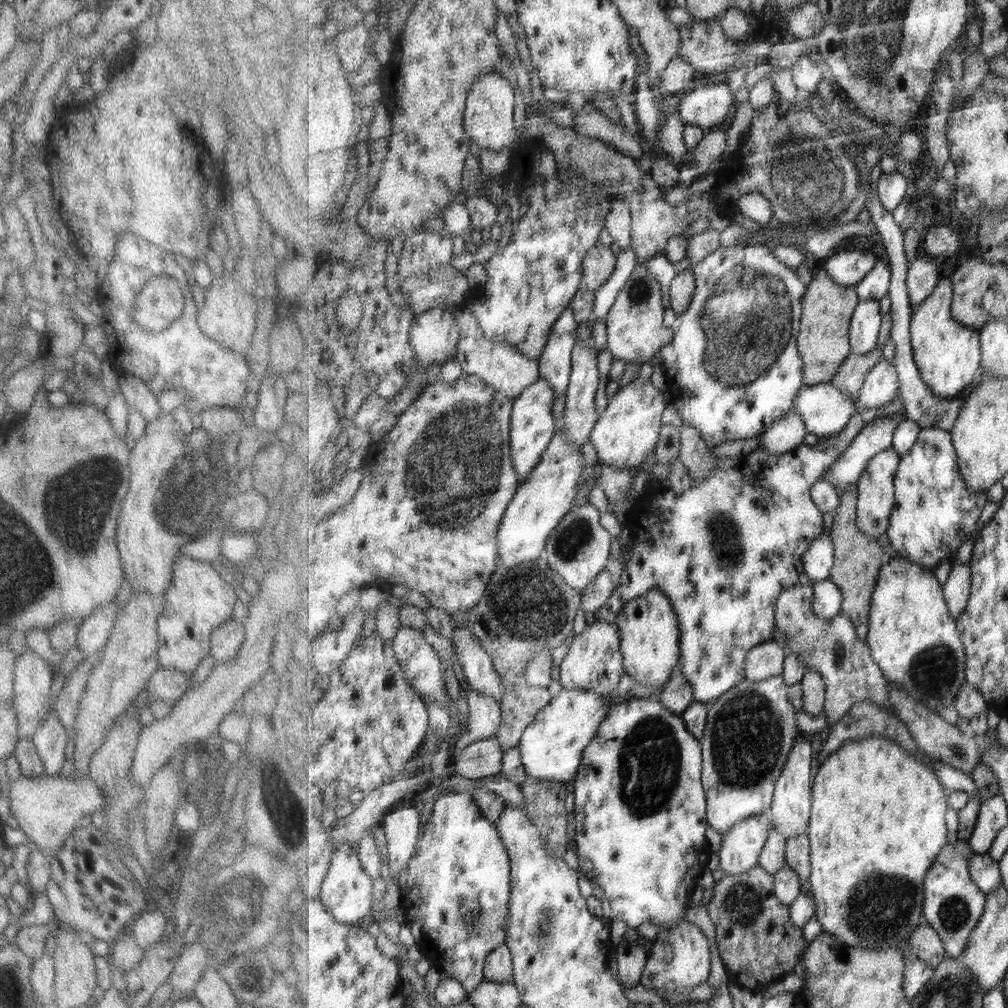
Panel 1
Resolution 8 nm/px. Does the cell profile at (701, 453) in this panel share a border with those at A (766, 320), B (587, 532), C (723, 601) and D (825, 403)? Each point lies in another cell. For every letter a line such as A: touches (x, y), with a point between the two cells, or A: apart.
A: touches (699, 432)
B: apart
C: touches (704, 475)
D: apart

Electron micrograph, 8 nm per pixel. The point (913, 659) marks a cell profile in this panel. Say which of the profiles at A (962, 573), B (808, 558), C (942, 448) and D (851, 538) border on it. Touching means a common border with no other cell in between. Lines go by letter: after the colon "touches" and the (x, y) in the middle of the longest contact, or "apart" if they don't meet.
A: touches (947, 605)
B: apart
C: touches (915, 562)
D: touches (873, 592)

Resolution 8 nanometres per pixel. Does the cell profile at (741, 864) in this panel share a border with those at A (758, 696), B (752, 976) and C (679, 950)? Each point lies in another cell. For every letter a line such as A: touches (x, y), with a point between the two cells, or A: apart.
A: touches (744, 819)
B: touches (743, 872)
C: apart

